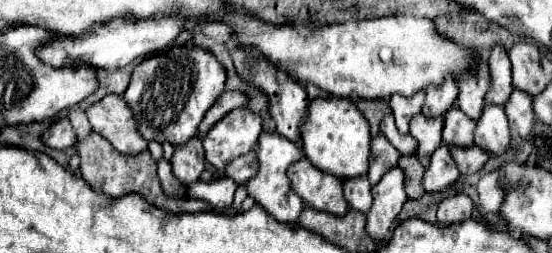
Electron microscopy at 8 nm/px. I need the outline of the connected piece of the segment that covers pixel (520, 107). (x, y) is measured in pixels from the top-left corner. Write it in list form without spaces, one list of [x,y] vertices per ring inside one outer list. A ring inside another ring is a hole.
[[[514,89],[510,99],[506,101],[506,113],[510,121],[510,129],[520,137],[528,137],[534,125],[534,111],[532,111],[532,97],[526,91]]]

